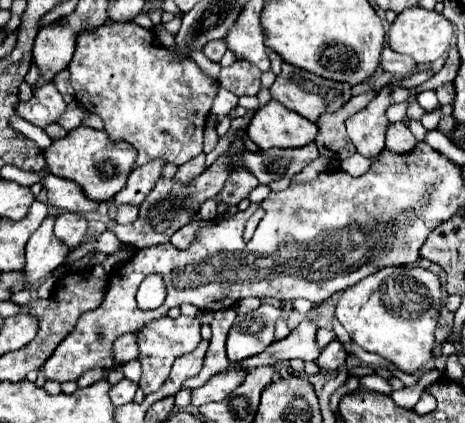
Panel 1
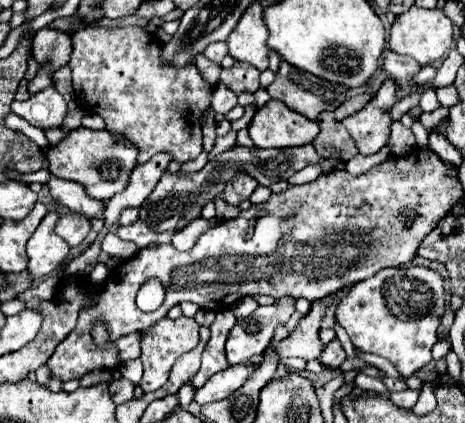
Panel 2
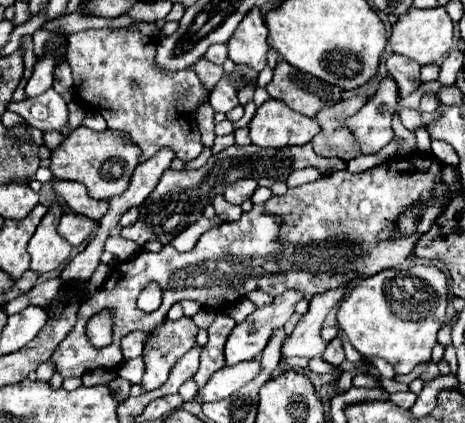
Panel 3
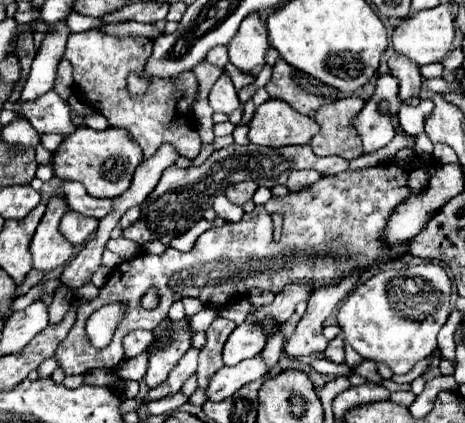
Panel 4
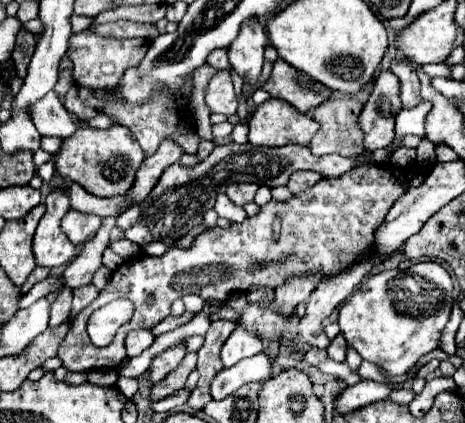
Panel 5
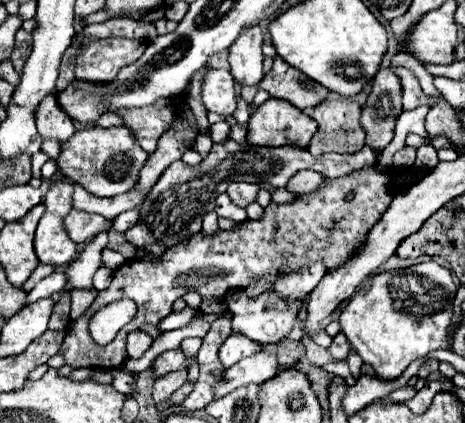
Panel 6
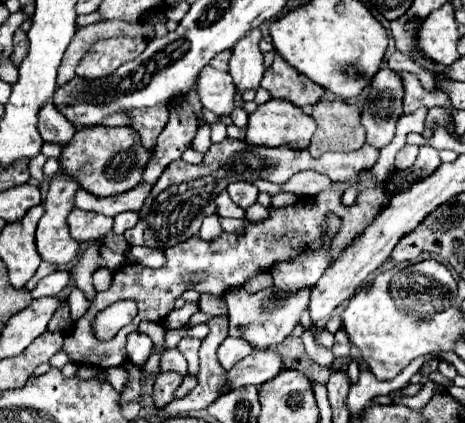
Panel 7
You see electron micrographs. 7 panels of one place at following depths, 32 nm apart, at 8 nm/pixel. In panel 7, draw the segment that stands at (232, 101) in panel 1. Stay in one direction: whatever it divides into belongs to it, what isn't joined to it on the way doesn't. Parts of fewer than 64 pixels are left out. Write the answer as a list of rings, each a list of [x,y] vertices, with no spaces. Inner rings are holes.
[[[212,66],[204,68],[196,80],[196,90],[202,106],[212,110],[214,114],[230,114],[232,112],[232,92],[234,84],[228,72],[214,70]]]

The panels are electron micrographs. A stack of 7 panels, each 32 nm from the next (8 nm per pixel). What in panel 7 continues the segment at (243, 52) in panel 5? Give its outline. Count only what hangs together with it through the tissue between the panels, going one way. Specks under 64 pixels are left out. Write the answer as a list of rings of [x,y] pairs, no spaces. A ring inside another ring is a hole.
[[[260,30],[248,34],[236,48],[232,48],[230,58],[230,76],[236,86],[234,94],[234,108],[242,108],[248,114],[252,114],[258,106],[254,102],[244,102],[242,94],[246,90],[256,90],[260,86],[260,80],[264,76],[264,64],[262,64],[262,52],[258,48],[258,40],[262,38]]]

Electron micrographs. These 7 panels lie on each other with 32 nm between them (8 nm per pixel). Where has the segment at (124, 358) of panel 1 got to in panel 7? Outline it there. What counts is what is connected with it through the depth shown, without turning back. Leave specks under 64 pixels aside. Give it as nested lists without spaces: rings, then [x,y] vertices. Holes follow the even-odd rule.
[[[132,332],[132,334],[128,336],[128,346],[126,346],[126,348],[128,348],[128,358],[130,358],[134,364],[140,366],[142,362],[148,360],[154,344],[152,344],[150,336],[146,336],[146,334],[142,334],[142,332]]]

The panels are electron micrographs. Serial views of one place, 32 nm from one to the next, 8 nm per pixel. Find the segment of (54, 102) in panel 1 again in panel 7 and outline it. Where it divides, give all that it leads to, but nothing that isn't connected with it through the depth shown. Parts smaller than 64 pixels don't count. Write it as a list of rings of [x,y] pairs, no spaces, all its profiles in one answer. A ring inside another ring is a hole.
[[[52,100],[48,104],[44,104],[42,112],[38,114],[38,130],[44,138],[44,142],[54,142],[60,146],[68,144],[76,132],[76,128],[72,128],[72,124],[68,124],[68,120],[64,120],[64,116],[60,116],[52,108]]]

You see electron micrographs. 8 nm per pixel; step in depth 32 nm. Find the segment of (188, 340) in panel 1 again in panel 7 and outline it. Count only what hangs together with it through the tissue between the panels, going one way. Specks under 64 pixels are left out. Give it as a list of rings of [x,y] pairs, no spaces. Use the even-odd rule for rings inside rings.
[[[176,348],[166,350],[166,352],[162,354],[160,368],[162,368],[162,370],[172,370],[172,372],[176,372],[176,374],[180,374],[180,376],[186,376],[186,374],[188,374],[188,364],[186,364],[184,356],[182,356]]]

